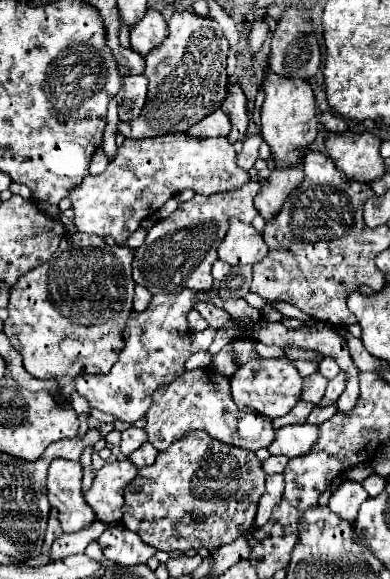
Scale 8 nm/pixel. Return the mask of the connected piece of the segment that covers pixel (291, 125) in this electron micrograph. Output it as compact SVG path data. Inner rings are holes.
M270 74L264 76L264 92L266 92L266 100L262 104L260 130L264 142L272 150L272 160L276 162L278 170L300 168L308 146L318 136L314 92L308 82L290 82L290 78L270 78Z

